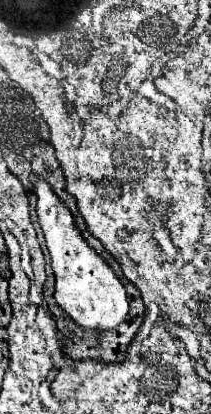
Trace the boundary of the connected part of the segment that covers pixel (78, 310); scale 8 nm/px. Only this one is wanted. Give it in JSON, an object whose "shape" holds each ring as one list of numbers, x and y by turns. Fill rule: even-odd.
{"shape":[[35,179,37,195,37,217,45,235,45,245,51,257,51,269,55,275,55,301,57,305,83,329,109,331,125,321,129,305,123,283,117,279,113,269,87,245,75,227,73,215,61,199,49,189,47,181]]}

